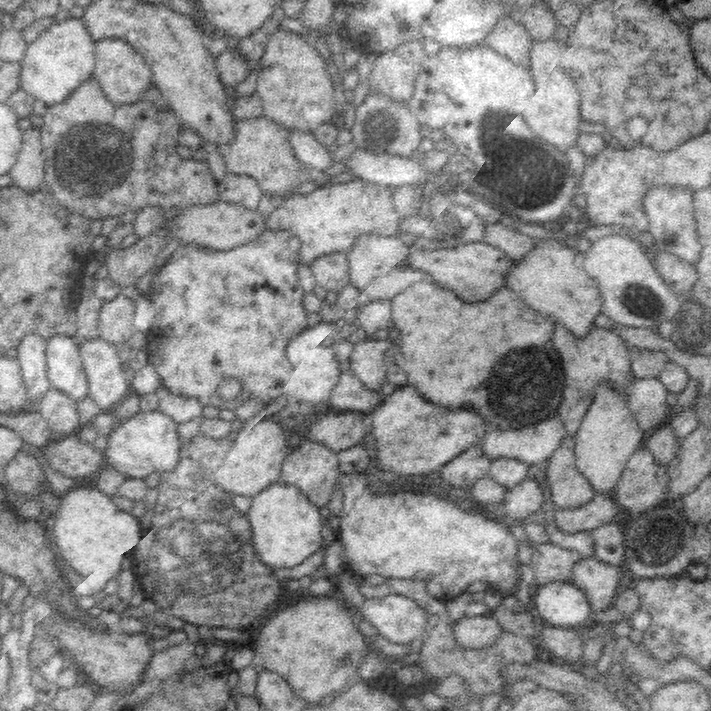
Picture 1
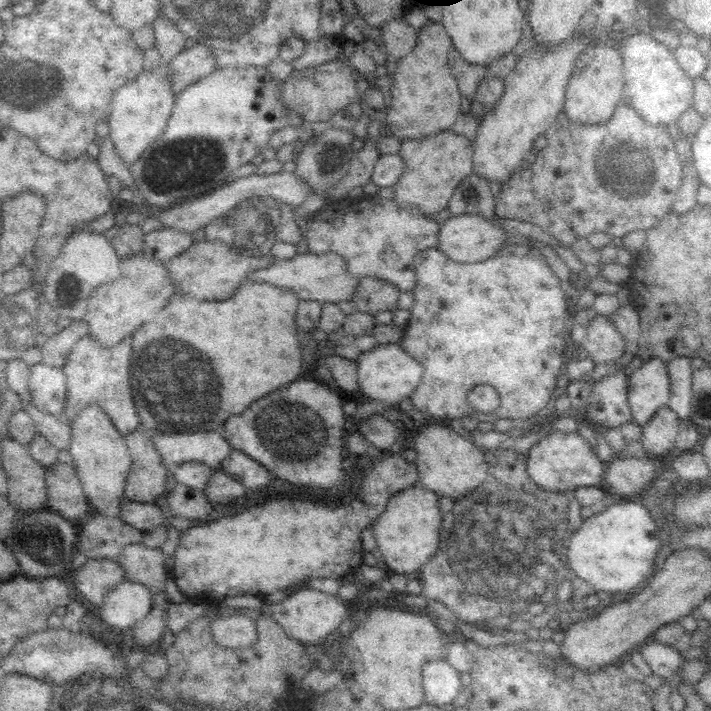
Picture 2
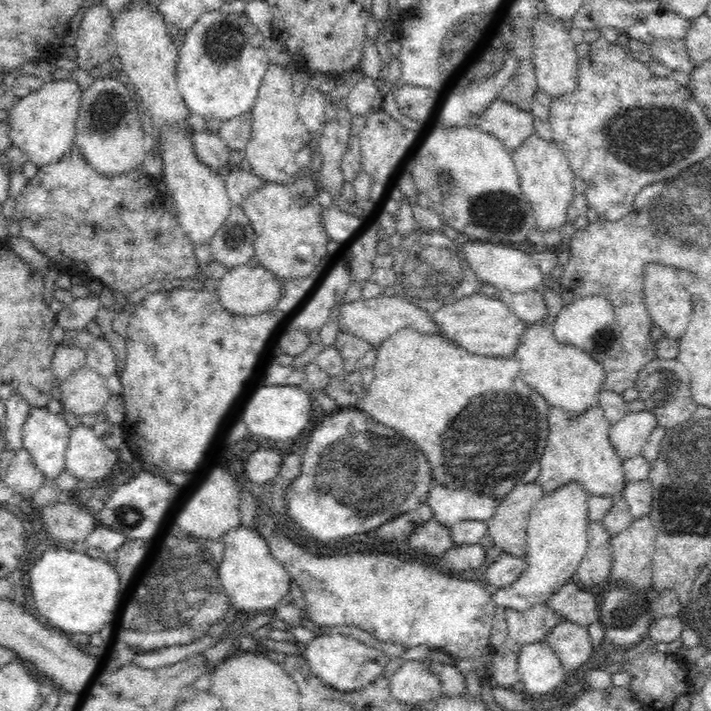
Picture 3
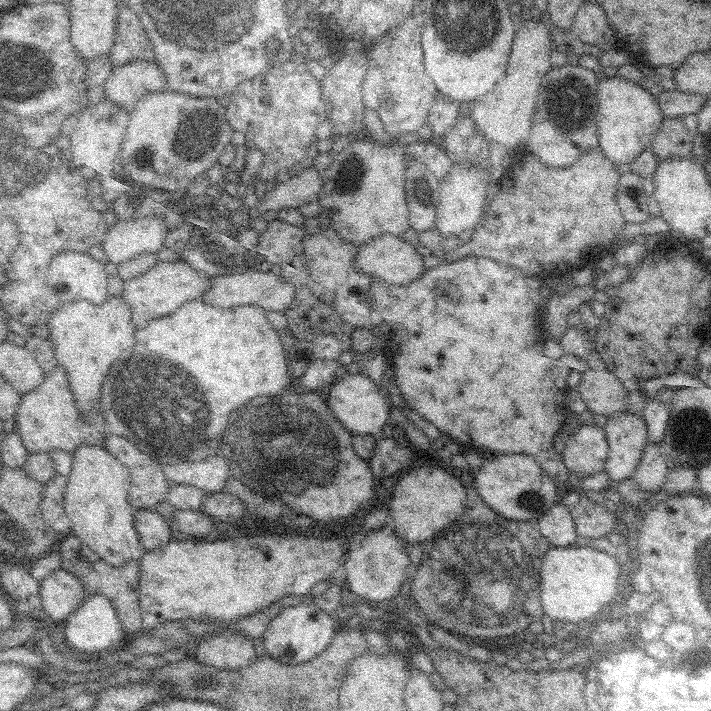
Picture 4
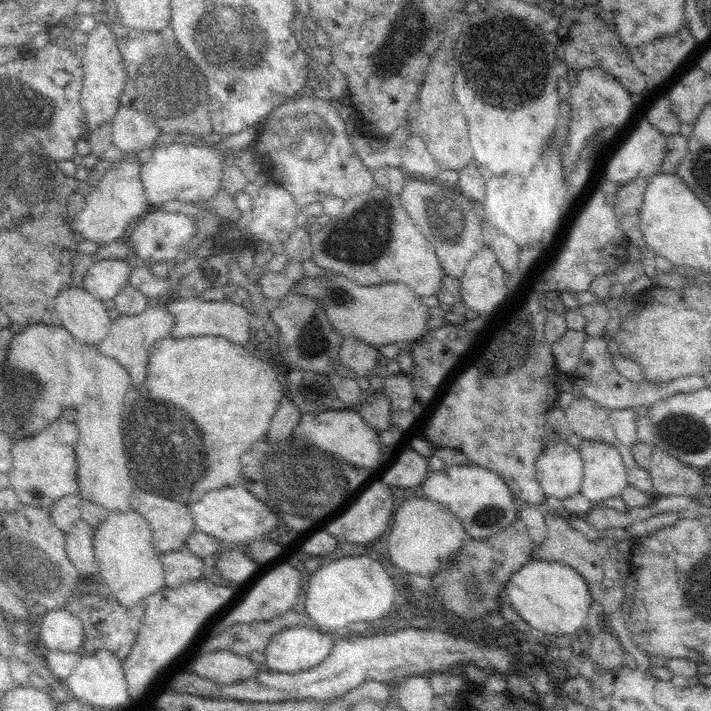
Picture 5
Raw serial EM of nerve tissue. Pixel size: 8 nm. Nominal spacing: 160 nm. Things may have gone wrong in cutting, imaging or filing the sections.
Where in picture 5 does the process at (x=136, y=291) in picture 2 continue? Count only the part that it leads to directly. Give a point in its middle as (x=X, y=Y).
(x=47, y=371)

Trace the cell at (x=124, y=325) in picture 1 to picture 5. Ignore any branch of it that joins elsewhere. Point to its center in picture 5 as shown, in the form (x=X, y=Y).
(x=590, y=420)

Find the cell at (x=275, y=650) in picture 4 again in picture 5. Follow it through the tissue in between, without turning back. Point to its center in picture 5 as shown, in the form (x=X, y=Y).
(x=297, y=649)

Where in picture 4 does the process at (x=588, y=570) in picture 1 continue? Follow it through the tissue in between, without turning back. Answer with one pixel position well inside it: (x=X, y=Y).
(x=62, y=593)

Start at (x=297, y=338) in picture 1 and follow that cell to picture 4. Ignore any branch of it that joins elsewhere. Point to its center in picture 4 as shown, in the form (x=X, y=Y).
(x=354, y=400)

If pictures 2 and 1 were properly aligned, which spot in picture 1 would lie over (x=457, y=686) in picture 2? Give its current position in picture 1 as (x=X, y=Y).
(x=245, y=695)

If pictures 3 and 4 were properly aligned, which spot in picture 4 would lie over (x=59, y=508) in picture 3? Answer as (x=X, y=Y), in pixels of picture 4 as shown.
(x=612, y=497)

